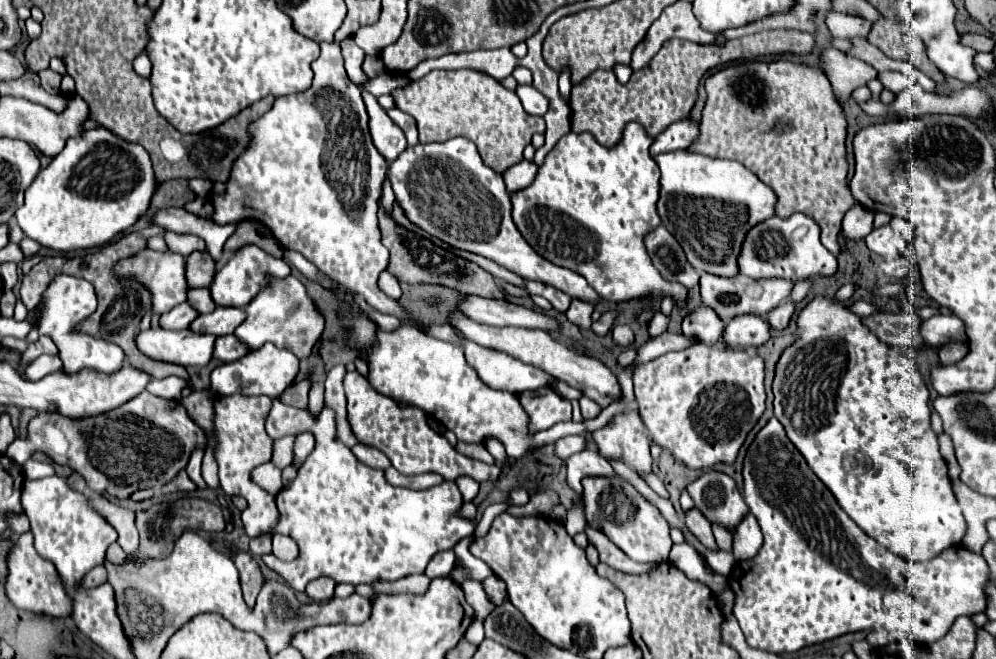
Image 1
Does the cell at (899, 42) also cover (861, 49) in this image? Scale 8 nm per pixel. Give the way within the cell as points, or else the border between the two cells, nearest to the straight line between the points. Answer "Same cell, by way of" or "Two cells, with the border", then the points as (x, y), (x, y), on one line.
Two cells, with the border (867, 39), (870, 44), (879, 48), (888, 58), (910, 62), (914, 68), (917, 68), (937, 83)

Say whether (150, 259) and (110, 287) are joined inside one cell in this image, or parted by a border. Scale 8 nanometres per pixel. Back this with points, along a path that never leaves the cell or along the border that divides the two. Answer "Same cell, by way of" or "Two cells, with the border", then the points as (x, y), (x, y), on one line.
Two cells, with the border (147, 247), (135, 256), (120, 260), (113, 267), (113, 273), (119, 281), (136, 281), (149, 292), (149, 312)

